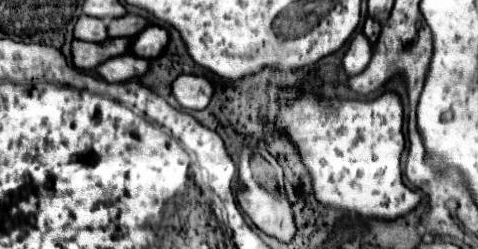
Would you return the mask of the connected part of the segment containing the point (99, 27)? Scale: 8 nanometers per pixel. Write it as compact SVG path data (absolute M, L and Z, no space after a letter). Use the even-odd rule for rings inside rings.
M80 16L74 26L74 36L86 42L104 42L108 38L106 22L92 16Z

